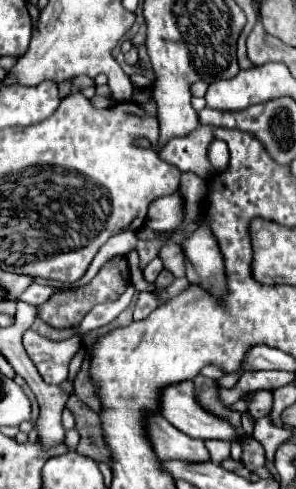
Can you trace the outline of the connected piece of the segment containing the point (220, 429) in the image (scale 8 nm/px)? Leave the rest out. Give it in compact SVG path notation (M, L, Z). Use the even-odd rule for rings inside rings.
M182 381L178 385L172 385L167 387L162 392L162 399L160 399L160 407L162 407L162 417L168 419L178 431L194 437L194 439L220 439L220 441L240 441L240 445L246 443L248 437L252 435L246 435L246 433L238 433L238 429L228 421L228 419L222 419L210 411L206 411L198 397L196 397L196 389L194 389L194 383L192 381Z

